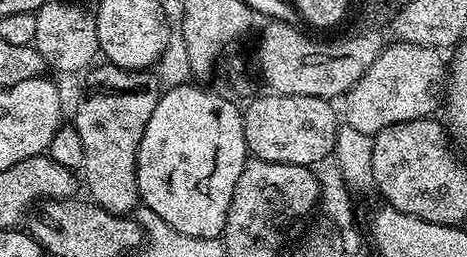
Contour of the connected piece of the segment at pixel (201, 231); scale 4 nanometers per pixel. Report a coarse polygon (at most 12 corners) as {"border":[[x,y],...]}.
{"border":[[175,83],[138,151],[138,195],[221,237],[248,153],[241,107]]}

